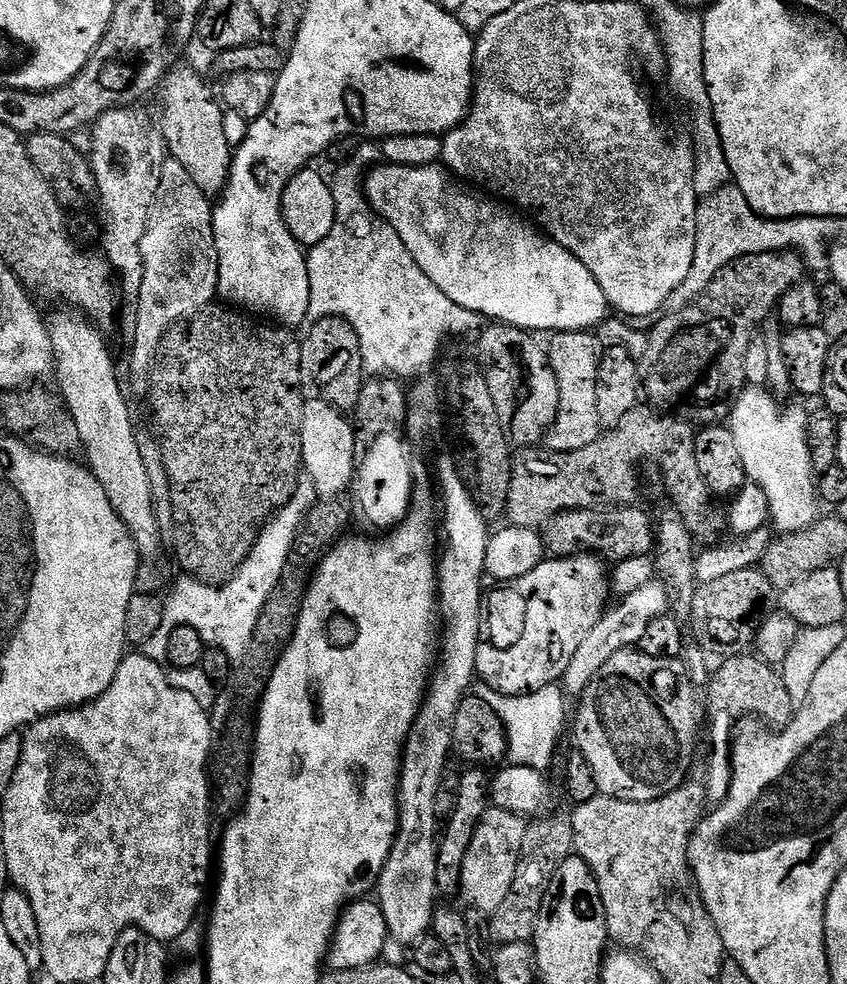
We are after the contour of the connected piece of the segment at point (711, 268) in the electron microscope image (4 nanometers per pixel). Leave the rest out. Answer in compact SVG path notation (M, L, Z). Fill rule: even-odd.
M735 186L718 190L713 196L703 197L696 211L694 262L690 266L690 274L686 274L686 282L682 282L682 286L670 294L667 307L672 310L688 307L724 267L738 258L788 250L788 240L792 240L792 232L796 232L796 228L788 228L788 224L780 223L764 224L765 220L766 217L758 215L750 202L746 202L746 194L742 194L742 190Z

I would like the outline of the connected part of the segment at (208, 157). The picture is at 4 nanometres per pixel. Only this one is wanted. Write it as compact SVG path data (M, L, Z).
M189 66L181 72L172 72L156 89L154 97L164 100L164 132L168 132L165 142L167 155L183 167L190 178L208 198L216 198L223 193L228 183L228 171L232 168L233 145L228 145L228 132L224 129L225 109L212 97L208 80Z

